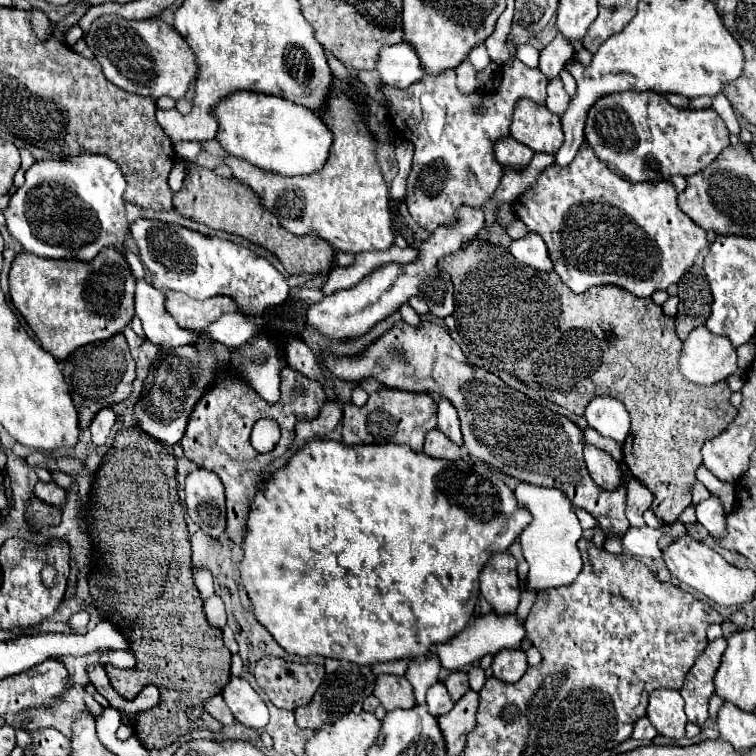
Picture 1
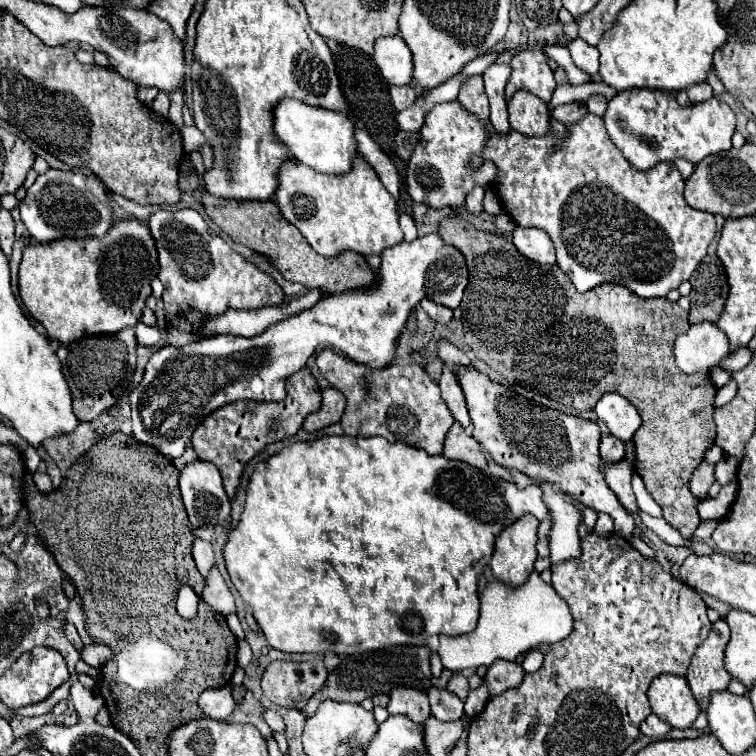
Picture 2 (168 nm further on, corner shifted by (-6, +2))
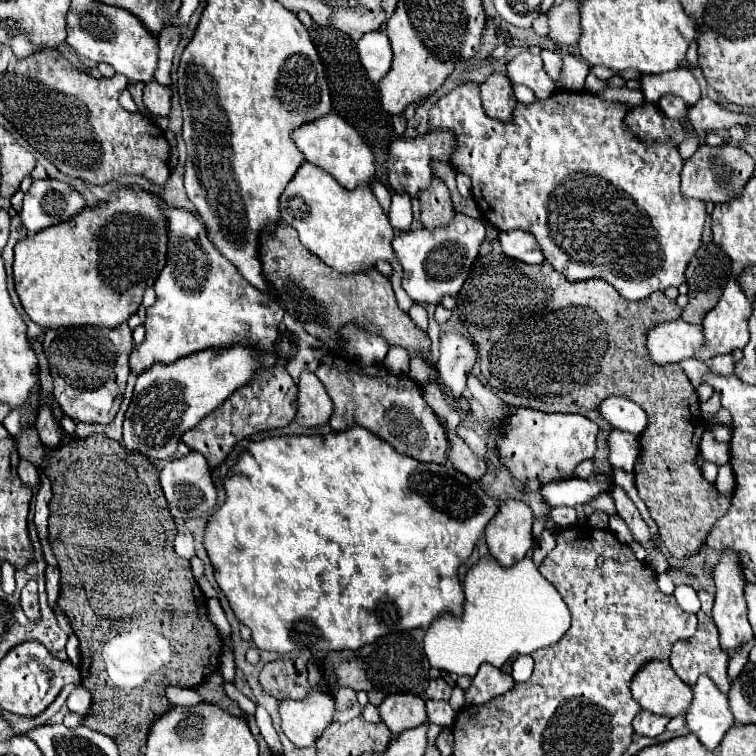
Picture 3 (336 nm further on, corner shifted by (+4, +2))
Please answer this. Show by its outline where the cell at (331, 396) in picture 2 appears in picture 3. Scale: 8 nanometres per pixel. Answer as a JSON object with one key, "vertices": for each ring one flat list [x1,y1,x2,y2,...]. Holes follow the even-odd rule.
{"vertices":[[302,372,298,382,298,412,296,422,306,428,326,424,332,416,332,400,322,382,312,372]]}

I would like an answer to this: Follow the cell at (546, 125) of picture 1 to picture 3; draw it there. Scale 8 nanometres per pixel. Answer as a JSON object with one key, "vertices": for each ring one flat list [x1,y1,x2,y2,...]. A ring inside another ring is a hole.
{"vertices":[[492,72,482,84,480,84,480,98,482,98,482,108,490,118,496,120,510,120,516,98,512,92,512,84,504,74]]}

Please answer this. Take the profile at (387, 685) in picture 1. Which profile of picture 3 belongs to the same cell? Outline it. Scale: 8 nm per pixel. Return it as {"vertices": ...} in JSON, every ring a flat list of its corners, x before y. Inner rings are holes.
{"vertices":[[394,694,388,696,378,708,382,722,392,730,392,734,400,734,404,730,426,724,426,700,414,694]]}

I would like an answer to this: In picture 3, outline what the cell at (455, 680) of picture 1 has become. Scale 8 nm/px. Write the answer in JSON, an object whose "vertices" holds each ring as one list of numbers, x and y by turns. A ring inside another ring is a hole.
{"vertices":[[436,678,426,688,424,698,428,698,428,700,448,700,450,698,450,692,452,692,450,684,444,678]]}

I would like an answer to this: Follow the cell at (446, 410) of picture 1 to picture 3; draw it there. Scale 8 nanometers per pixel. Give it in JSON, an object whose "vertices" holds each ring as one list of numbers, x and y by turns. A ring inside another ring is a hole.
{"vertices":[[454,330,440,332,440,358,436,362,436,370,440,374,440,382,448,386,456,398,462,396,474,362,476,350,470,338]]}

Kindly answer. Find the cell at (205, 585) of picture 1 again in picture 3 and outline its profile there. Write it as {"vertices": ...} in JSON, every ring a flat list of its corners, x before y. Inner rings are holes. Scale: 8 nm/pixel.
{"vertices":[[178,524,178,534,174,538,174,550,178,556,182,558,192,558,196,552,194,552,194,540,192,540,192,534,190,530,184,526,184,524]]}

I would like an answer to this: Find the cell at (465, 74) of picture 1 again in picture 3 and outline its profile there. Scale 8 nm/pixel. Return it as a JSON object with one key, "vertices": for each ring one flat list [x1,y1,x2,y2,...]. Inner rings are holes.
{"vertices":[[464,82,458,88,454,88,450,94,442,96,428,112,428,124,430,128,436,130,448,130,456,138,454,152,450,154,450,162,458,172,464,172,472,180,472,196,484,214,484,218,498,230,508,232,508,230,526,230,530,232,548,264,552,264,558,272,562,272,568,280,578,282,578,280,588,280,588,278,604,278,608,280,616,292,626,298,626,300,642,300,648,294,656,290,666,290,670,286,680,286,686,278,686,266,690,258,696,254,700,248,700,238,704,230,704,218,706,218,706,204,696,198,684,198,680,192,680,170,682,170,682,158,678,154,678,146,642,146,634,134,626,134,626,126,622,126,622,118,626,118,626,110,630,110,622,102,606,102,600,100,596,94,588,90,554,90,554,94,546,100,534,100,532,104,524,106,518,102,514,108,514,118,510,122,498,122,494,118,488,118,482,110,480,104,480,94,478,94,478,84,476,82]]}

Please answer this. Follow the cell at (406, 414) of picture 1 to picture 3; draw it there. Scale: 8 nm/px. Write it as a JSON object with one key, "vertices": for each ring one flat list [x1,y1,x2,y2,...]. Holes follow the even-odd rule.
{"vertices":[[336,354,322,358,316,376,334,402,334,412,328,422,332,430,364,426,406,456,412,456,420,462,446,464,448,438,438,424,434,410,430,410,430,406,424,402,420,388,408,376,394,376,386,368,376,368,372,374,356,372,344,358]]}

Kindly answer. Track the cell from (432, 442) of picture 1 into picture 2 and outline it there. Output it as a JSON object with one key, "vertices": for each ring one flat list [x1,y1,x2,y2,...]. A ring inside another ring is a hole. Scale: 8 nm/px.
{"vertices":[[454,422,454,426,448,430,448,434,444,438,442,456,450,458,450,460,468,462,480,470,486,468,486,454,482,450,482,446,476,444,476,440,458,422]]}

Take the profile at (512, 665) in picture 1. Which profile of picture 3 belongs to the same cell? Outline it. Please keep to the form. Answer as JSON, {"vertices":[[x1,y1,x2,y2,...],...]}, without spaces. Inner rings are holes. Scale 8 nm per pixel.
{"vertices":[[482,664,466,690,466,704,484,704,490,698,506,694,514,686,514,678,500,668]]}

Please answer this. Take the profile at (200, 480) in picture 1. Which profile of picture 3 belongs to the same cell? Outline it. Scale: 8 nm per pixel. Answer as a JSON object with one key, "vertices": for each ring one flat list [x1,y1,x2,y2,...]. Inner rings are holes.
{"vertices":[[194,450,188,456,168,462,160,470,158,480,160,480,160,486,168,500,168,510,176,522,184,522,188,518,198,518,198,516,206,514,210,508,214,508,214,504,216,504,216,488,210,478,210,466,208,466,206,458]]}

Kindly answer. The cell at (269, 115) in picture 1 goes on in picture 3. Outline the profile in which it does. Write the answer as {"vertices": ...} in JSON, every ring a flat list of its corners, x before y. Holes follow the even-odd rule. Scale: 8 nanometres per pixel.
{"vertices":[[334,112,300,126,298,130,294,130,292,140,304,152,306,162,312,162,318,168,326,170,328,174,332,174,336,178,338,184,342,184,348,190,354,190,356,186,370,186,376,180,374,156,372,156,370,148,366,146,366,142,358,134,358,130]]}

